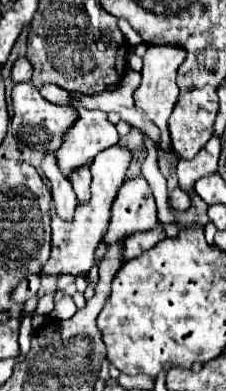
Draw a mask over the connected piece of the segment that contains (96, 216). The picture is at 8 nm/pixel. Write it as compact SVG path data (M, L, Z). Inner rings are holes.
M110 147L100 151L90 169L92 169L92 199L88 205L78 205L76 207L76 217L72 221L72 225L60 221L60 219L52 219L52 253L50 259L46 261L46 265L42 267L42 275L62 275L72 273L72 275L80 275L82 271L88 271L92 267L92 257L94 257L94 249L100 243L100 237L104 237L104 229L108 227L108 217L110 217L110 207L112 201L116 197L118 187L124 183L126 179L126 169L130 165L130 153L124 147Z

